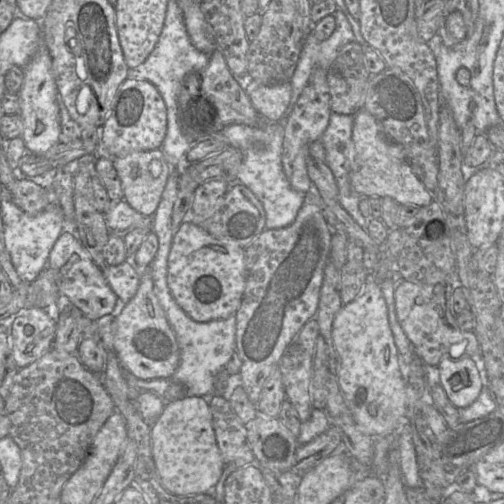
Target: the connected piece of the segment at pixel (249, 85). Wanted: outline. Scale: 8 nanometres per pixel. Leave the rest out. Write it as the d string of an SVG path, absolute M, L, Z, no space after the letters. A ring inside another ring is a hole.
M253 79L245 82L245 91L262 118L276 122L284 117L292 96L290 82L265 85Z

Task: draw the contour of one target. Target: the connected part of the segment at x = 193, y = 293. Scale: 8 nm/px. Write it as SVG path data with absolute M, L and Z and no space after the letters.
M182 222L173 235L167 282L178 305L195 321L235 315L246 286L245 248L233 240L216 238L193 222Z

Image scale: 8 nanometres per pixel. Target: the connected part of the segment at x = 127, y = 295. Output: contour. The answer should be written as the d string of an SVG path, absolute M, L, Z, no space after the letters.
M124 261L119 265L106 265L101 270L114 293L123 303L134 297L140 284L140 275L135 267Z

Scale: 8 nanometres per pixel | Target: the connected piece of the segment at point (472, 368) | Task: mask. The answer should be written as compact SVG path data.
M468 356L460 360L444 359L437 368L440 385L456 408L468 407L478 398L483 382L476 360Z

